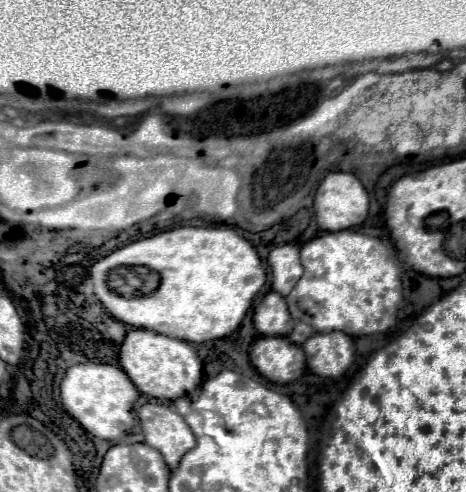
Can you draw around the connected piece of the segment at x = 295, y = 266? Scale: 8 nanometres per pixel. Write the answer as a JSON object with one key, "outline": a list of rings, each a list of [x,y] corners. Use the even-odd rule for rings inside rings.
{"outline":[[[294,244],[276,246],[268,256],[268,264],[272,270],[272,288],[282,296],[288,296],[296,282],[302,278],[298,246]]]}

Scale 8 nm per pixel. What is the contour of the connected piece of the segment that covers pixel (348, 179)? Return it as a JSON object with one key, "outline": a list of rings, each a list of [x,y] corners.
{"outline":[[[330,172],[318,186],[318,192],[314,196],[314,210],[316,210],[316,222],[322,230],[338,232],[354,228],[368,218],[368,192],[354,174]]]}

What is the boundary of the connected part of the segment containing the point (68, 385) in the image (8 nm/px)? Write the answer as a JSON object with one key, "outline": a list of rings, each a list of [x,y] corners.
{"outline":[[[76,364],[66,370],[66,376],[60,384],[60,398],[68,414],[76,418],[92,436],[110,440],[114,444],[134,428],[132,406],[138,396],[140,392],[132,380],[128,380],[126,372],[114,364]]]}

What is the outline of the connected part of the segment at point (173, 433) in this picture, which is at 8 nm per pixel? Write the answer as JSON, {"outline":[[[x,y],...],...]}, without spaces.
{"outline":[[[144,404],[138,410],[146,444],[160,450],[170,470],[176,470],[182,456],[196,446],[196,438],[184,418],[164,404]]]}

